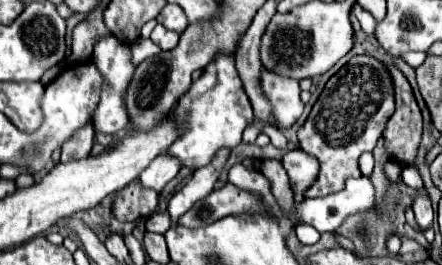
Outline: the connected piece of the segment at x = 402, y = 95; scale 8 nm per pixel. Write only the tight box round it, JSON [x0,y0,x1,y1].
[384,65,422,163]

